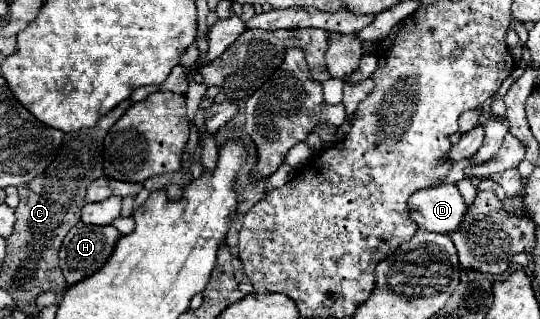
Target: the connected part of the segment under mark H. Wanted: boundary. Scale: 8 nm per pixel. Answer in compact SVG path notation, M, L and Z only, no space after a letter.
M79 221L73 229L69 229L59 251L59 265L67 283L73 285L95 273L103 261L109 259L117 237L119 231L113 225L95 227Z

